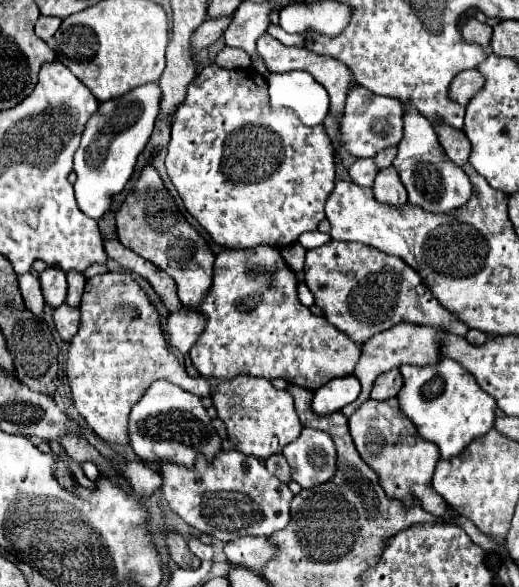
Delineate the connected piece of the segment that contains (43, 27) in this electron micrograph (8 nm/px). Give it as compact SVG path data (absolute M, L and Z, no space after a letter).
M39 16L37 26L35 26L35 34L37 34L41 40L49 42L49 40L53 38L53 34L57 32L59 24L61 24L61 18L47 18L47 16Z

